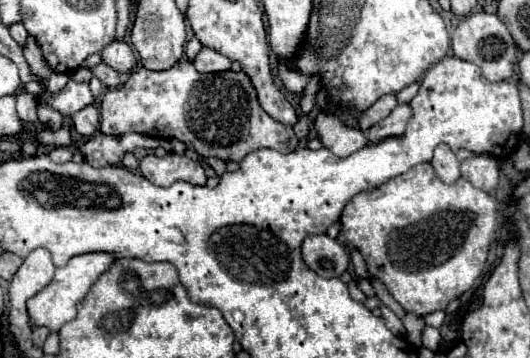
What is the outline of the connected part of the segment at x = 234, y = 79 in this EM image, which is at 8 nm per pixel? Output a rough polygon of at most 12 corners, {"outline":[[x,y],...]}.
{"outline":[[138,67],[100,101],[100,133],[242,161],[298,147],[244,71]]}

